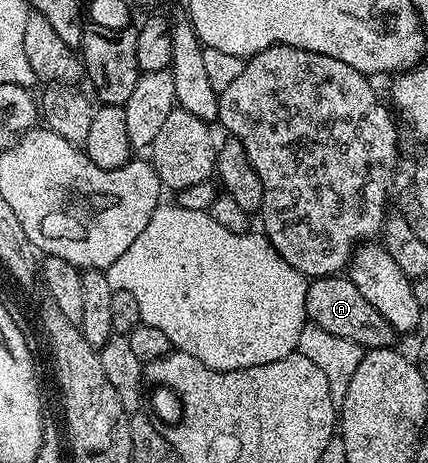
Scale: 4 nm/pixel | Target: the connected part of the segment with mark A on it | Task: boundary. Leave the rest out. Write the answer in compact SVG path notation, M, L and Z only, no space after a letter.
M347 276L311 279L306 292L306 312L311 325L330 332L330 336L342 336L342 340L350 340L365 350L391 347L395 343L392 341L398 338L390 320L386 320L386 316L382 316L382 312L354 288L352 279Z

